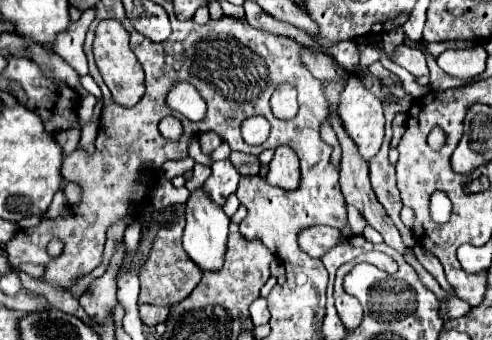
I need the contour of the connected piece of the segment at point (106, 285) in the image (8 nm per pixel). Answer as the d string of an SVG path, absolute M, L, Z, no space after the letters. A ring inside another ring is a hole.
M120 244L120 250L114 254L106 274L100 276L98 280L94 280L80 298L82 308L96 324L108 324L110 316L112 316L112 308L118 304L118 300L116 300L116 272L122 264L122 258L124 258L124 244Z

